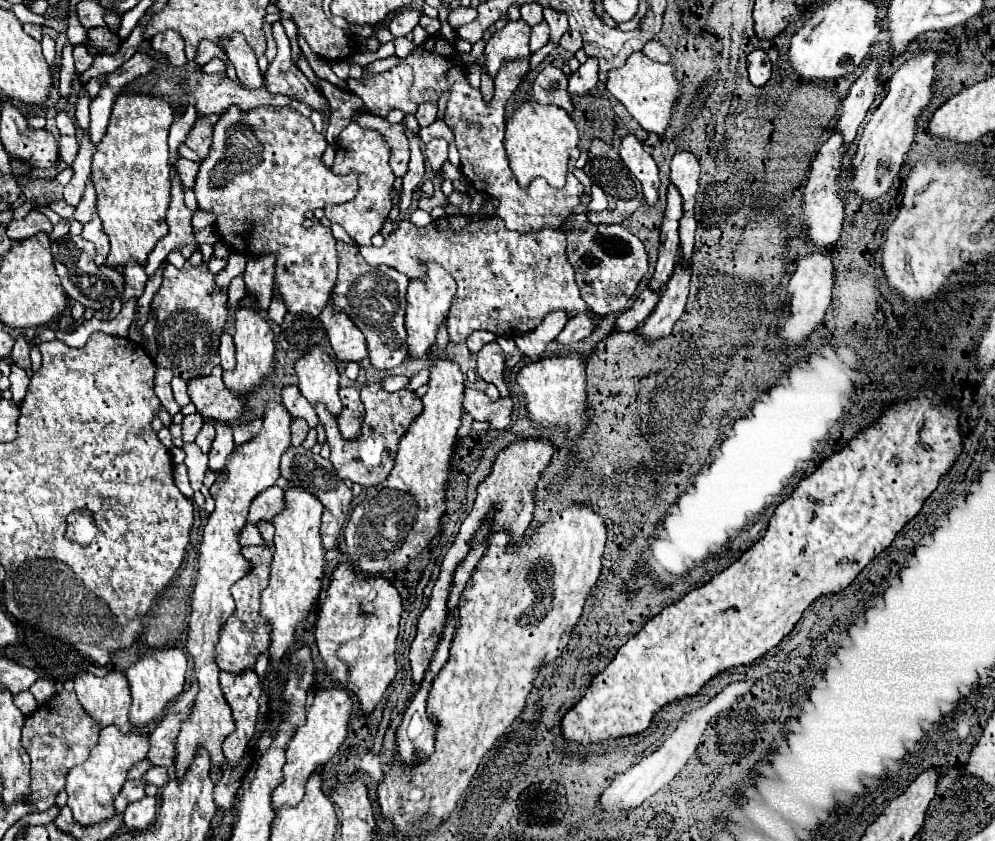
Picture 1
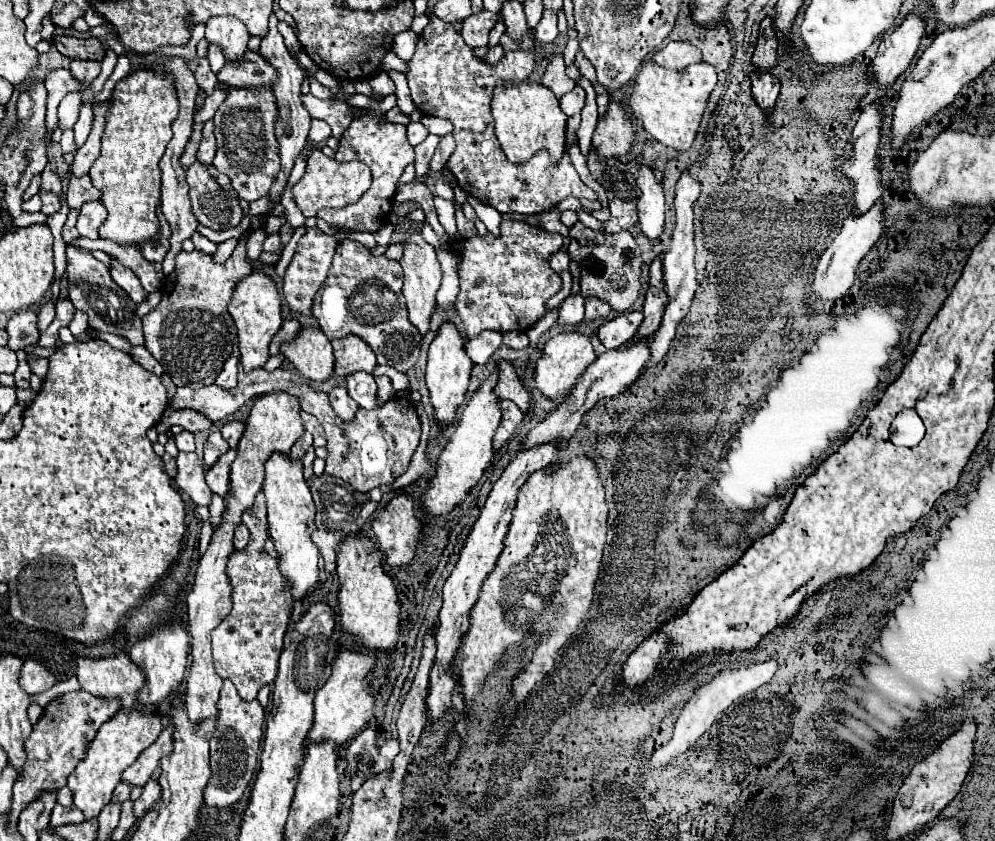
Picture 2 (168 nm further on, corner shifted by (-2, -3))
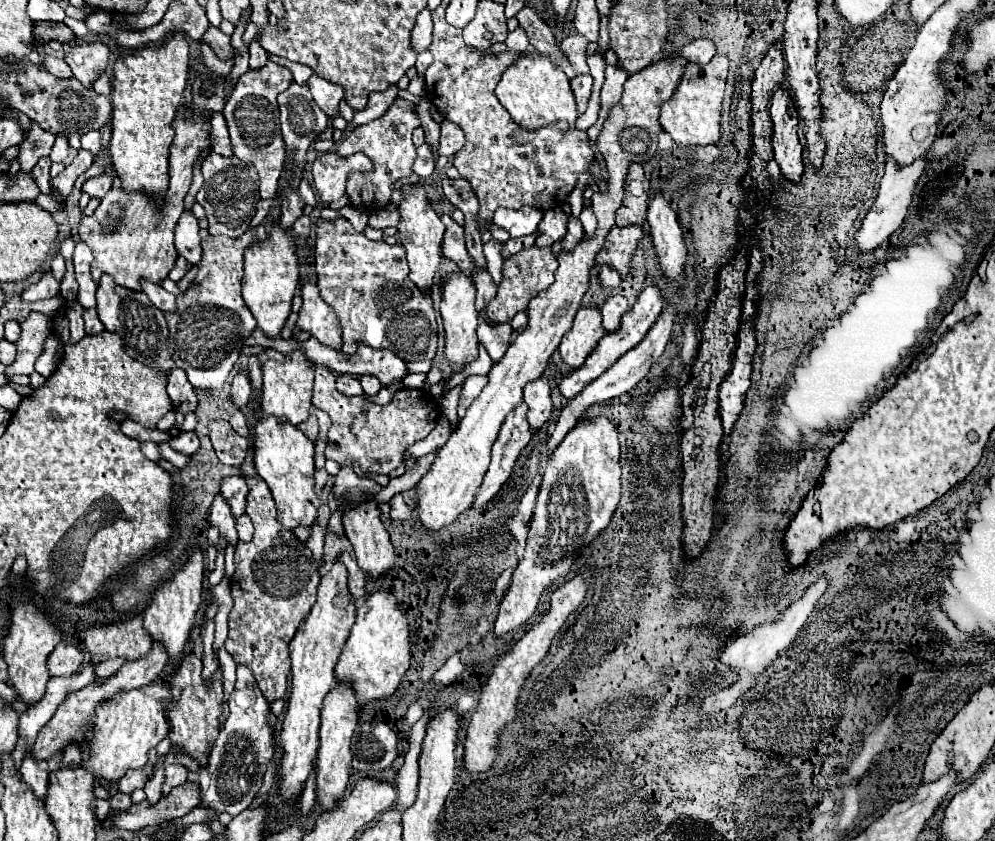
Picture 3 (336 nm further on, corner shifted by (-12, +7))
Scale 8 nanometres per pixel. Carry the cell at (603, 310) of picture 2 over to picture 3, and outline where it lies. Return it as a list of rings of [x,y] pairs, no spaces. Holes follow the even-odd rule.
[[[600,265],[598,277],[600,277],[600,283],[602,283],[606,289],[616,289],[616,287],[620,285],[618,273],[616,273],[612,267],[608,267],[608,265]]]

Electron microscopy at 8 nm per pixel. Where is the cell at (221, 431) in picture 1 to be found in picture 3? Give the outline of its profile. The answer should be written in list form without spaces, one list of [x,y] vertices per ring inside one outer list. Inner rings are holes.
[[[226,477],[222,483],[222,497],[226,503],[232,507],[232,515],[238,519],[246,511],[246,495],[248,495],[248,485],[246,479],[242,477]]]

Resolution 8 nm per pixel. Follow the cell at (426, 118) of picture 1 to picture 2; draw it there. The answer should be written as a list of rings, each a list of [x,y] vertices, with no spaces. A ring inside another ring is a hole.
[[[408,123],[408,141],[410,141],[410,145],[422,143],[426,137],[428,137],[428,129],[422,127],[422,123],[416,123],[414,127],[410,127],[410,123]]]

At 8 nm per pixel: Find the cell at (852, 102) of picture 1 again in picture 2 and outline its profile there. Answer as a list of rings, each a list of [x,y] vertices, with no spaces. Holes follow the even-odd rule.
[[[908,15],[892,33],[884,35],[878,55],[872,59],[872,73],[882,93],[886,93],[896,77],[906,71],[918,51],[922,35],[924,19],[920,15]]]

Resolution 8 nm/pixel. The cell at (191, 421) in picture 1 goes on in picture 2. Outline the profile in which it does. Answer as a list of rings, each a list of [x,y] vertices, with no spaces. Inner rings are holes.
[[[182,431],[174,439],[176,439],[176,445],[180,451],[194,451],[194,433]]]

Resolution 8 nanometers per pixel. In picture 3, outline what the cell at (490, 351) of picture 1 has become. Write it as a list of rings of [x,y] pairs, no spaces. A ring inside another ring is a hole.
[[[538,379],[538,381],[528,383],[524,389],[524,403],[528,405],[530,431],[538,433],[540,429],[544,429],[550,423],[552,411],[554,411],[548,381]]]

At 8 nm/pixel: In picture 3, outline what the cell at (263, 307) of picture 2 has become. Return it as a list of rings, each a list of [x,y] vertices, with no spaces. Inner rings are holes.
[[[278,221],[266,223],[266,239],[254,239],[244,251],[242,297],[258,321],[258,327],[270,337],[278,337],[290,315],[290,303],[300,279],[296,243],[290,229],[282,229]]]

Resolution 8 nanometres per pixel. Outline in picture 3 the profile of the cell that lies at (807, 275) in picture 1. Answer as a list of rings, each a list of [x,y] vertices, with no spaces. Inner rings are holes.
[[[892,157],[888,159],[886,173],[882,177],[878,197],[876,197],[872,209],[868,211],[868,215],[864,217],[860,231],[856,233],[856,241],[860,243],[860,251],[872,251],[872,249],[876,249],[880,243],[884,243],[902,225],[902,221],[904,221],[906,213],[908,213],[908,207],[912,203],[916,185],[918,185],[920,177],[924,175],[924,169],[926,169],[926,159],[924,157],[914,159],[910,165],[898,165]]]

